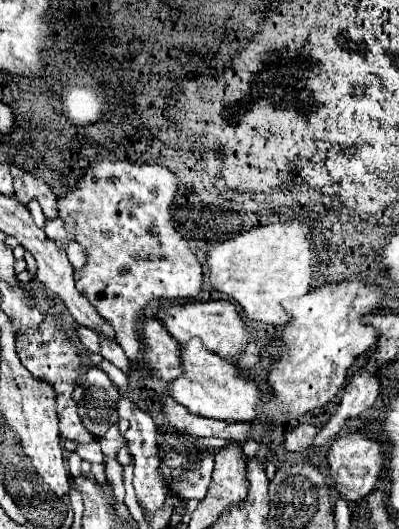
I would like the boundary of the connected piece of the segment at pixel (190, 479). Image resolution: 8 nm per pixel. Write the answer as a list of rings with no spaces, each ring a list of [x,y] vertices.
[[[202,457],[202,461],[196,465],[196,469],[190,469],[186,473],[184,481],[174,481],[172,489],[180,493],[184,499],[204,499],[204,493],[208,491],[208,483],[212,483],[212,457]]]

